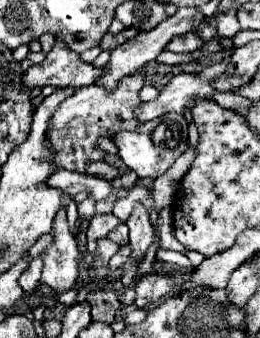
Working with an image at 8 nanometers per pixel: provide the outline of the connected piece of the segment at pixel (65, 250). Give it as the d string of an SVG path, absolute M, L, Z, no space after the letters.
M60 208L52 224L52 244L44 250L42 256L44 268L40 278L40 282L50 284L56 290L54 298L74 288L78 280L78 264L76 264L78 256L80 252L76 248L76 238L68 226L66 210Z

